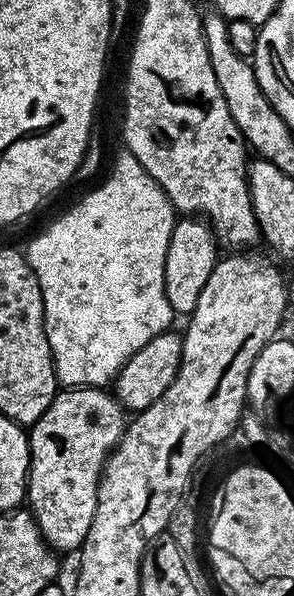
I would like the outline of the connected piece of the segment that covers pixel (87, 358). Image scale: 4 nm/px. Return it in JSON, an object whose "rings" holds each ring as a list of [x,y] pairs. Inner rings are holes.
{"rings":[[[128,152],[121,155],[113,162],[113,171],[109,179],[102,186],[97,186],[82,202],[77,202],[62,218],[57,218],[38,238],[29,242],[27,257],[29,267],[33,269],[34,276],[39,280],[39,288],[43,296],[43,308],[45,309],[45,331],[49,333],[49,343],[53,353],[53,367],[57,373],[58,383],[65,388],[105,388],[116,379],[117,373],[125,367],[127,360],[143,348],[155,336],[166,333],[169,326],[175,321],[175,315],[171,304],[167,304],[167,292],[165,291],[165,265],[167,264],[167,248],[171,244],[171,232],[175,221],[175,211],[169,198],[163,192],[163,188],[150,174],[145,171],[143,164],[135,160],[135,156]]]}

